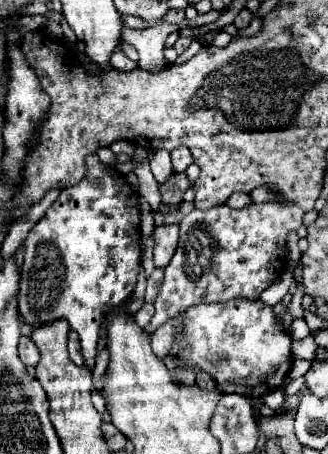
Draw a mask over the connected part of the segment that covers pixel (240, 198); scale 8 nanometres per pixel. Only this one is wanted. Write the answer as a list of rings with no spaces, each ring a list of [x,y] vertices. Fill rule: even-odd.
[[[235,192],[227,198],[227,206],[231,206],[231,208],[243,208],[247,204],[251,204],[251,198],[245,192]]]

